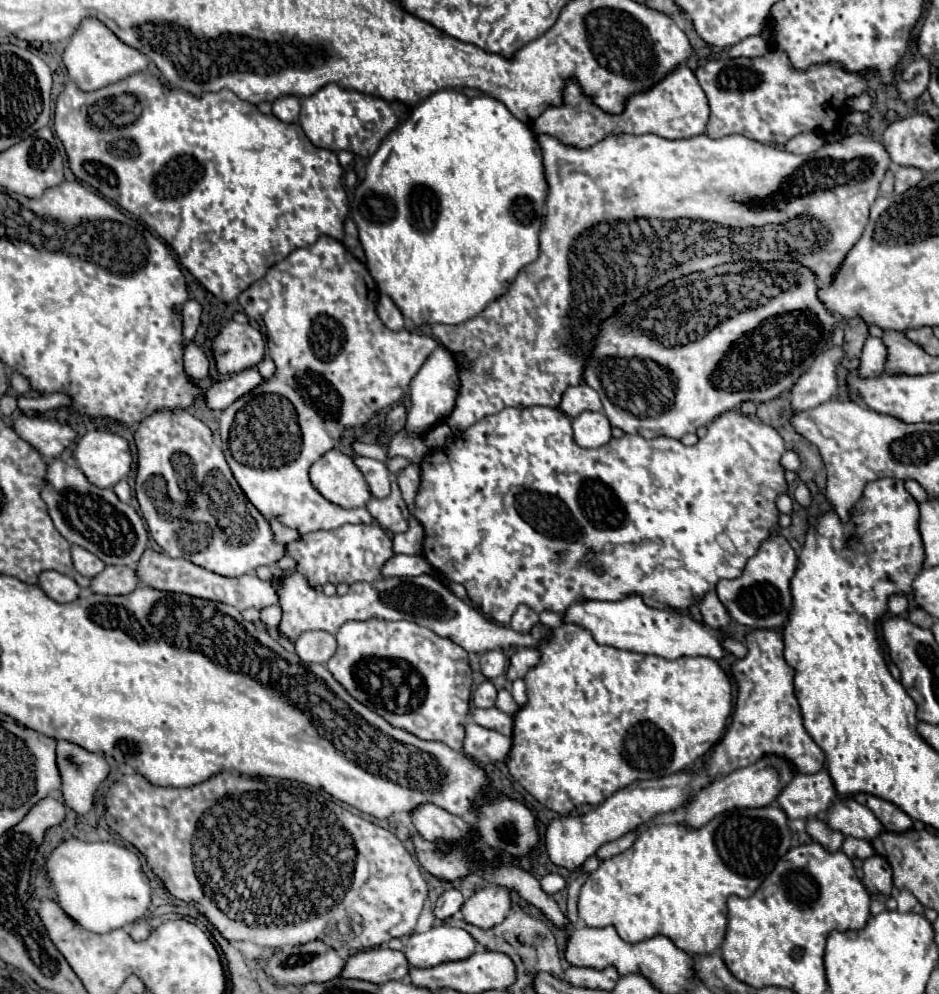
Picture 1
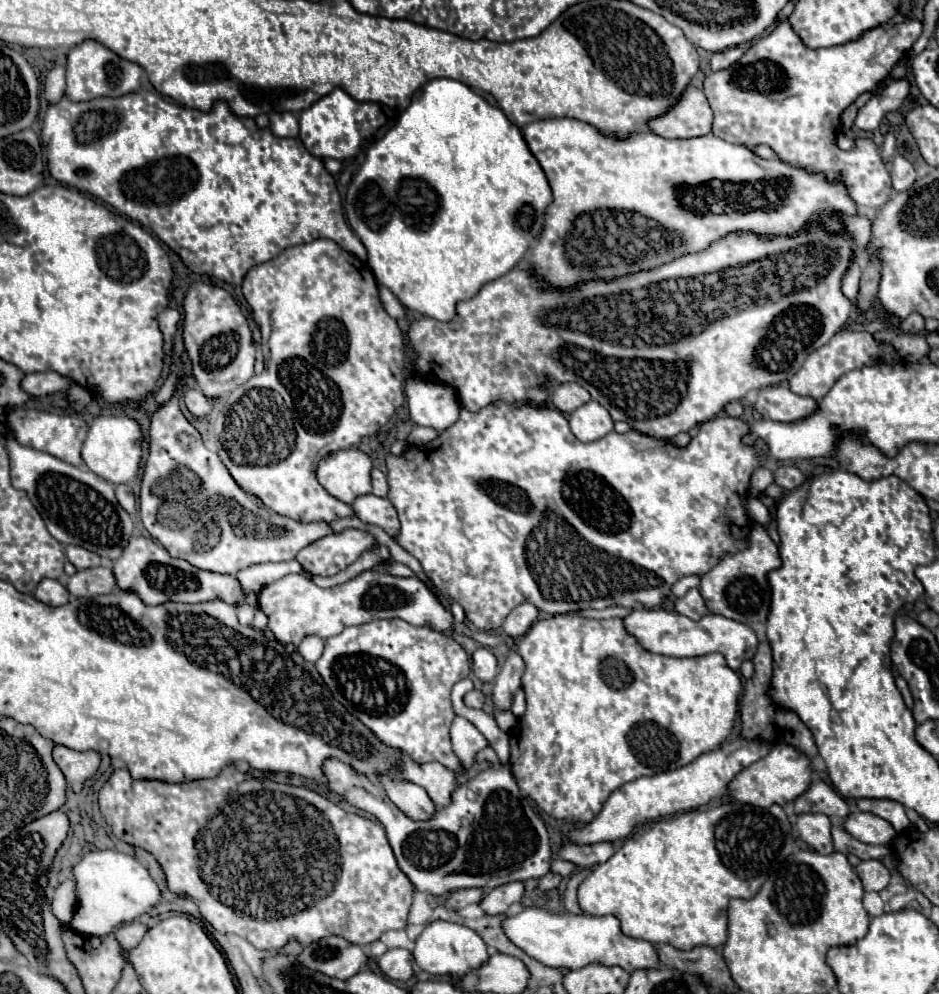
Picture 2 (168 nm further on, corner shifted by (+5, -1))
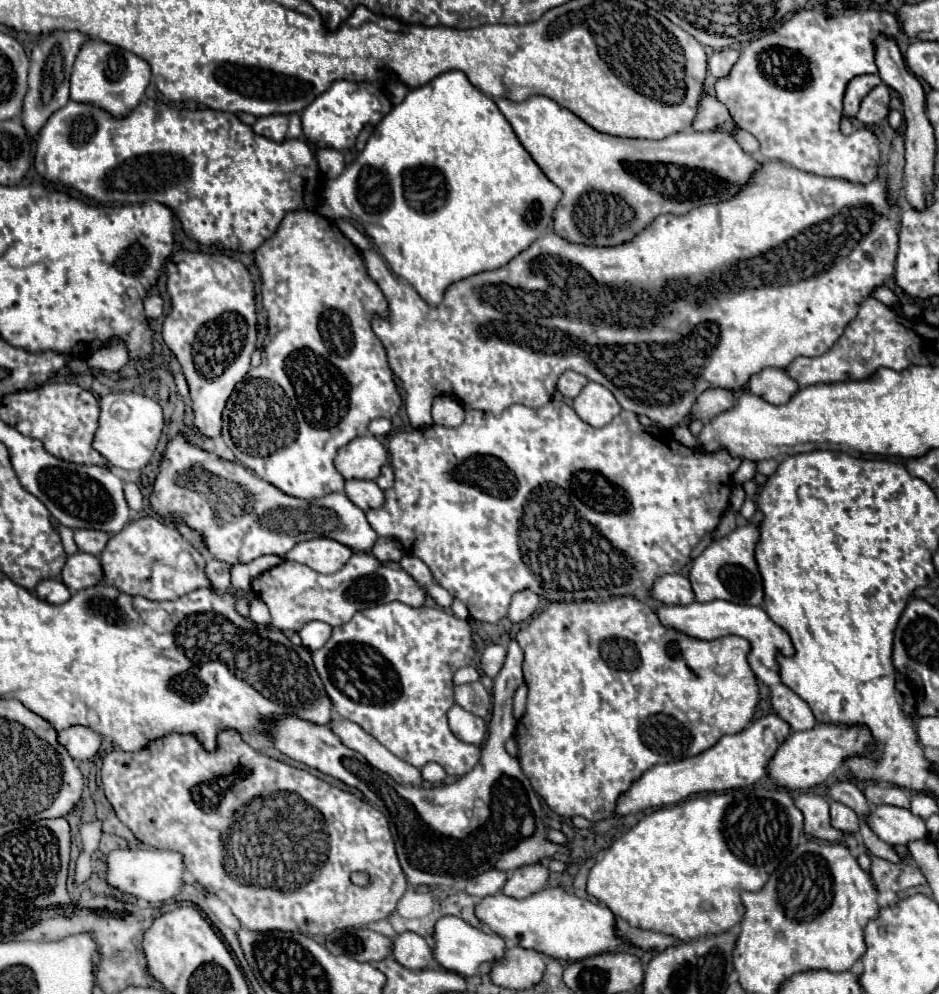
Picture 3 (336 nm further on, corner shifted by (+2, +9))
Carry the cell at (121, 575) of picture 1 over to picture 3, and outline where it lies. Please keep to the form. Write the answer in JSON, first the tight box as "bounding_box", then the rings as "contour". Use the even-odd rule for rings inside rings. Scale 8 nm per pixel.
{"bounding_box":[62,552,102,592],"contour":[[[76,552],[68,556],[64,568],[62,568],[62,582],[78,592],[90,586],[96,586],[102,580],[102,566],[100,560],[86,552]]]}

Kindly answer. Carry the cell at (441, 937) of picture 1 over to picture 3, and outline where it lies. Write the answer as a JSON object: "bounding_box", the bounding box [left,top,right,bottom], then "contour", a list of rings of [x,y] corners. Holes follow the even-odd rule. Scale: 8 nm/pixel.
{"bounding_box":[434,916,504,976],"contour":[[[444,916],[436,922],[436,930],[434,930],[434,940],[436,940],[436,948],[434,948],[434,958],[450,972],[462,974],[462,976],[476,976],[478,968],[480,968],[480,976],[488,974],[492,968],[492,962],[500,960],[504,956],[504,938],[498,934],[488,934],[482,932],[470,924],[466,924],[464,920],[456,918],[456,916]]]}

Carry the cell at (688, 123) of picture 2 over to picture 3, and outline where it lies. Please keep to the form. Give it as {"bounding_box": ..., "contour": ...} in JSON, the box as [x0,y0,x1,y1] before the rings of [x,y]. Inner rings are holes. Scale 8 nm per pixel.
{"bounding_box":[692,96,730,132],"contour":[[[704,96],[700,100],[700,108],[698,108],[698,114],[696,114],[692,128],[698,132],[708,132],[708,130],[714,130],[714,128],[726,124],[728,120],[730,120],[728,108],[724,104],[720,104],[718,98]]]}

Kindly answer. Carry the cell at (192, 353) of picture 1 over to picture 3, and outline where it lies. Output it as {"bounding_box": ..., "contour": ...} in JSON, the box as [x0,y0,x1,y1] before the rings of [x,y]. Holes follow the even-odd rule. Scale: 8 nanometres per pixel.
{"bounding_box":[150,436,378,564],"contour":[[[176,436],[168,444],[150,502],[166,522],[186,522],[200,530],[210,556],[228,564],[248,564],[266,554],[280,556],[294,544],[312,538],[330,538],[354,552],[370,552],[378,540],[364,510],[352,504],[346,494],[330,492],[316,500],[288,496],[242,464],[204,452],[184,436]]]}

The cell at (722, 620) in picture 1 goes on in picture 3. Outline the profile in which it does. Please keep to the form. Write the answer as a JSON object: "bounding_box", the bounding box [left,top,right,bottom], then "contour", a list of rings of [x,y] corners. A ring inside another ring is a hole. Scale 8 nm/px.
{"bounding_box":[652,574,694,606],"contour":[[[664,574],[664,576],[656,578],[656,582],[652,586],[652,596],[666,606],[694,602],[692,586],[688,584],[688,578],[684,578],[680,574]]]}

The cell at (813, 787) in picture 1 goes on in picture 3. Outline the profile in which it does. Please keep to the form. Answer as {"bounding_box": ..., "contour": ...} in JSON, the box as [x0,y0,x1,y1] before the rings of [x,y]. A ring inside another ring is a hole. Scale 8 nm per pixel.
{"bounding_box":[828,782,870,816],"contour":[[[836,782],[828,786],[828,794],[832,800],[838,800],[846,806],[850,806],[858,816],[870,814],[870,804],[864,798],[864,794],[852,784],[852,782]]]}

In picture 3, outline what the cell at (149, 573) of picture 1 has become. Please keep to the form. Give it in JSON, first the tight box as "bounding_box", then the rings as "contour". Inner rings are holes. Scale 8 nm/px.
{"bounding_box":[100,518,208,600],"contour":[[[156,518],[134,520],[126,524],[120,532],[112,534],[106,548],[100,554],[100,564],[102,564],[102,574],[104,574],[102,584],[114,586],[120,592],[130,594],[130,596],[144,596],[150,600],[178,600],[180,596],[196,588],[208,586],[208,578],[204,576],[204,556],[196,552],[196,548],[192,548],[192,544],[188,544],[180,536],[180,532],[176,532],[176,528]]]}

